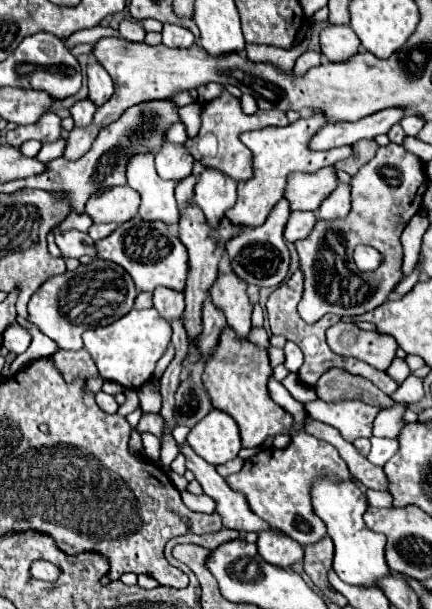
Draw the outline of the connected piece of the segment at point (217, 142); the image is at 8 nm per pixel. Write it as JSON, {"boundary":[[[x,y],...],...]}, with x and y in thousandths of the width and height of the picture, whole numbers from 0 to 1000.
{"boundary":[[[521,146],[512,159],[484,166],[470,182],[465,182],[465,210],[456,225],[442,225],[428,232],[428,245],[447,255],[451,264],[465,264],[475,274],[502,278],[516,287],[535,291],[539,297],[572,297],[586,291],[586,251],[558,235],[553,222],[567,215],[590,215],[590,212],[613,212],[623,205],[664,205],[660,182],[650,179],[623,179],[609,182],[600,179],[586,189],[572,189],[558,179],[558,163],[530,156]]]}

